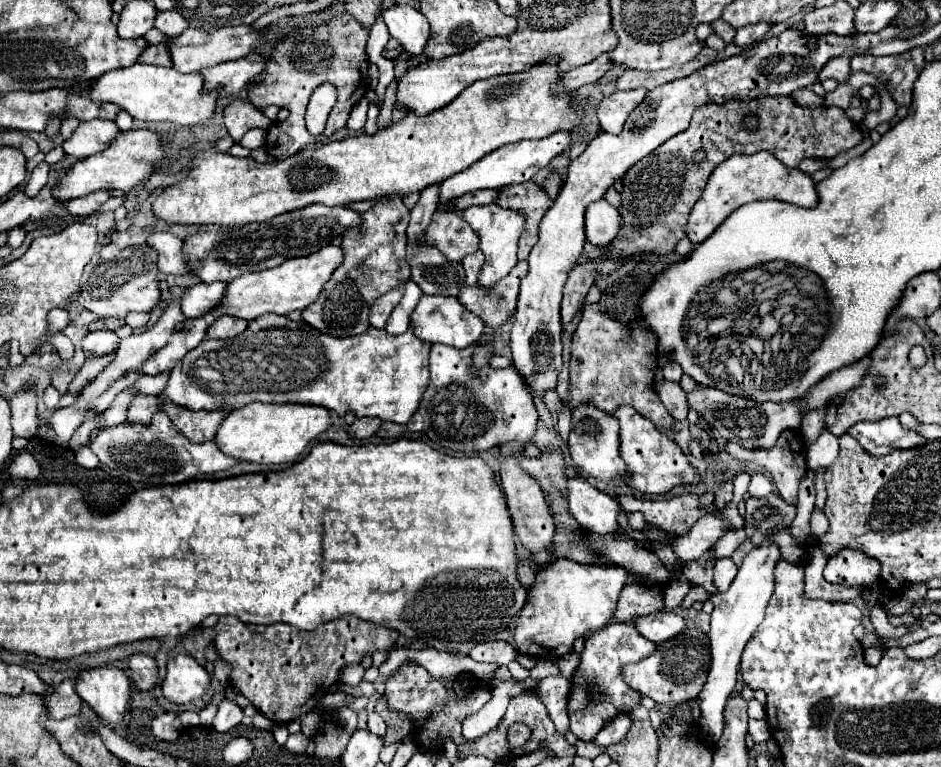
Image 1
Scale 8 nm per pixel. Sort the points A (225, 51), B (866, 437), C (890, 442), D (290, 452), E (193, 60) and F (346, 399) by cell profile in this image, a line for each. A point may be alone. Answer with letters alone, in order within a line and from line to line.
A E
B C
D
F

